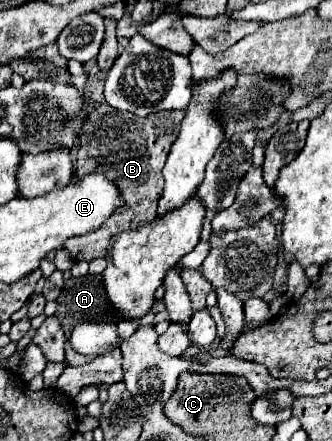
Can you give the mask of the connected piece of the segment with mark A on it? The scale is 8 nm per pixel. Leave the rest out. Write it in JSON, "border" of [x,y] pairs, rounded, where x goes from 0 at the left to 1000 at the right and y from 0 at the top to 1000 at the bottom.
{"border":[[[256,624],[202,642],[172,673],[166,714],[184,723],[190,741],[226,741],[238,732],[358,732],[358,714],[328,687],[310,651],[310,633],[286,624]]]}

